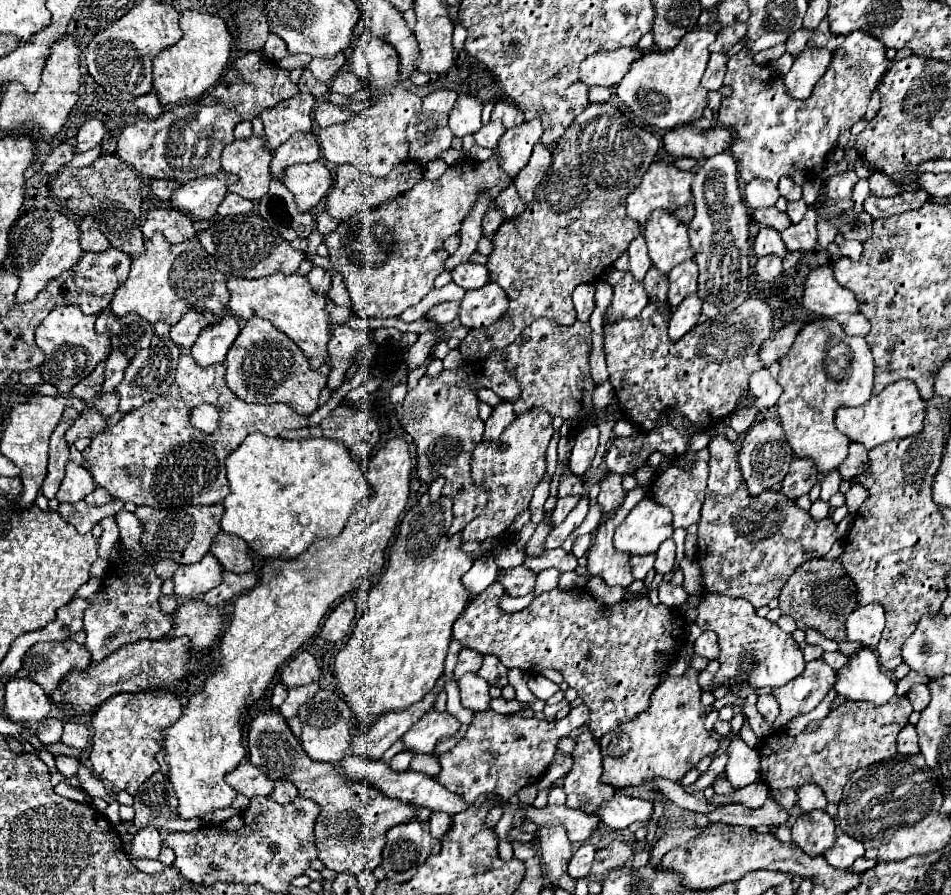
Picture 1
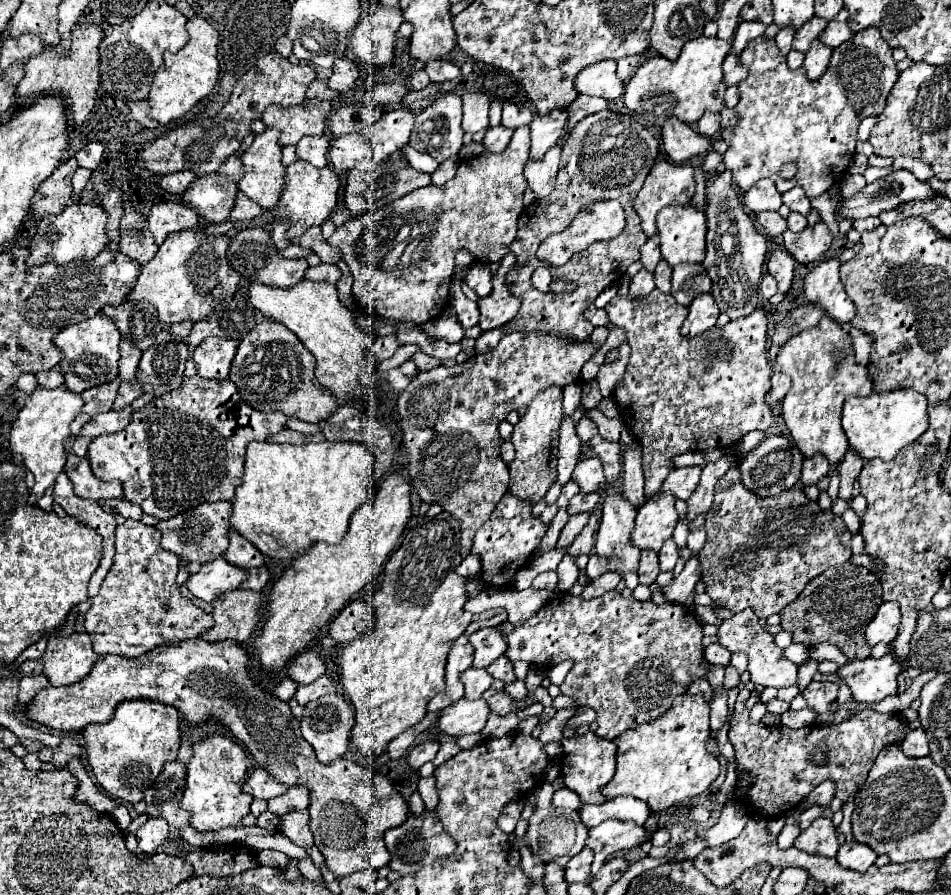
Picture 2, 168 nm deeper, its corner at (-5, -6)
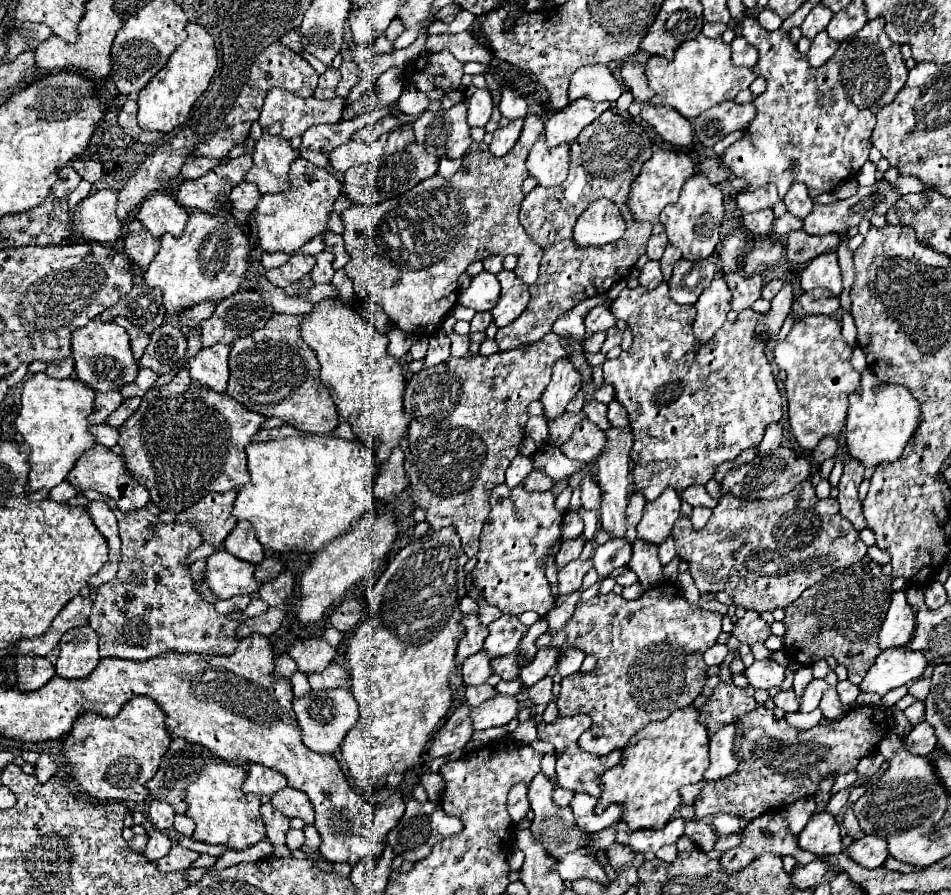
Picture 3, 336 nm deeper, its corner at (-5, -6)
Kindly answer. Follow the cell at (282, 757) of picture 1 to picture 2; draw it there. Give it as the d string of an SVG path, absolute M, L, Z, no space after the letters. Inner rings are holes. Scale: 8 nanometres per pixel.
M184 640L176 646L160 646L154 652L146 652L140 658L120 658L120 656L104 656L98 658L92 672L70 686L48 686L42 688L32 704L26 708L26 716L46 728L58 732L82 732L92 722L108 722L114 716L114 710L124 700L134 698L148 698L156 702L164 702L174 706L182 720L190 726L200 726L208 718L218 720L220 726L232 732L246 750L254 756L258 766L268 770L280 784L284 786L306 786L310 790L310 830L314 834L314 844L326 858L326 866L338 876L344 878L358 870L366 868L382 868L390 862L390 854L384 844L384 832L388 828L400 826L408 818L408 804L400 796L400 792L392 786L392 782L382 776L374 774L368 768L358 766L352 760L340 758L332 764L320 764L314 756L314 748L302 738L300 722L294 718L288 702L282 702L274 694L268 694L262 686L256 684L250 668L250 654L244 646L236 644L234 640L222 642L206 642L206 640Z

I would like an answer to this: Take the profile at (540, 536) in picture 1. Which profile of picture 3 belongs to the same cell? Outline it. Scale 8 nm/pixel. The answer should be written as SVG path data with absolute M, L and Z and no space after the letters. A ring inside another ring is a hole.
M502 484L494 488L498 498L492 500L492 510L484 522L480 536L478 562L472 570L472 580L476 588L484 592L488 604L494 604L502 610L502 614L522 614L526 610L534 610L540 616L548 614L556 600L552 596L550 584L544 576L542 558L548 548L560 540L560 524L562 512L554 508L552 492L526 492L522 484L516 488L508 488Z

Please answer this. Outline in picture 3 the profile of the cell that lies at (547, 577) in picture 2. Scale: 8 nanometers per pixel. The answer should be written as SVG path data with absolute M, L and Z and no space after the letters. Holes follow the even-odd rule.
M572 560L564 568L558 570L558 592L560 594L572 594L582 586L582 578L592 566L592 560Z

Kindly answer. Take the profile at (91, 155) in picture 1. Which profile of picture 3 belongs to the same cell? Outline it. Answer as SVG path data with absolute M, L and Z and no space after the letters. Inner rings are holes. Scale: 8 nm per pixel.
M82 180L82 182L78 184L78 188L70 194L70 202L68 202L72 210L76 210L78 202L80 202L80 200L84 200L84 198L90 194L90 188L92 188L92 184L90 184L90 182L86 182L86 180Z

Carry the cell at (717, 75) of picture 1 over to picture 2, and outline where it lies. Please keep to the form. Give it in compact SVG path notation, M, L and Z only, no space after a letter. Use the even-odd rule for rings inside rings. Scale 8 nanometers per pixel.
M730 52L730 54L726 56L722 68L724 68L724 82L726 82L728 86L734 86L734 84L738 84L740 80L744 80L744 76L746 76L746 72L748 72L748 70L740 64L738 54L734 54L734 52Z

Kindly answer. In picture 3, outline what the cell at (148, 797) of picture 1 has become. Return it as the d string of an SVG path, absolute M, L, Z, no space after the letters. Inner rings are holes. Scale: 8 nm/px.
M182 738L172 740L168 752L162 756L156 776L146 784L150 798L166 800L168 804L172 804L176 814L184 814L186 788L196 780L202 766L204 758L194 752L194 744L184 742Z

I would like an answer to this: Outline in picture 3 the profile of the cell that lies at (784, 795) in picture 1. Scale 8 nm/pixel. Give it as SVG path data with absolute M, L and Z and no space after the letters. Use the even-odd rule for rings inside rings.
M850 772L850 774L840 774L840 776L836 776L836 780L834 780L834 786L832 786L832 794L836 794L836 792L840 792L840 790L848 790L848 788L852 788L854 786L854 782L858 780L858 774L856 772Z

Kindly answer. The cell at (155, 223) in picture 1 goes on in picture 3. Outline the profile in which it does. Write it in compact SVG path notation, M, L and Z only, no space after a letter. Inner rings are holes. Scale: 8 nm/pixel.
M152 194L142 202L136 218L148 228L154 238L160 238L164 234L180 238L188 220L188 212L172 196Z

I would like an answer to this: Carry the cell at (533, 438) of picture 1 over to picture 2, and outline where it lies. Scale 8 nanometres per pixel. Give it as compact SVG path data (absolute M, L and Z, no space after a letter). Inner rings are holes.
M548 386L536 394L528 412L514 426L512 444L516 448L516 460L510 468L510 492L518 498L538 502L544 498L548 488L556 482L556 454L558 454L558 428L562 420L562 386Z

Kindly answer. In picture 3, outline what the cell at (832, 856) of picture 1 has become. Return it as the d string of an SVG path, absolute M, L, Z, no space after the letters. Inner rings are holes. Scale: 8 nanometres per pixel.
M862 836L860 840L854 840L848 848L846 854L860 866L872 870L882 866L882 862L888 856L886 840L880 840L878 836Z

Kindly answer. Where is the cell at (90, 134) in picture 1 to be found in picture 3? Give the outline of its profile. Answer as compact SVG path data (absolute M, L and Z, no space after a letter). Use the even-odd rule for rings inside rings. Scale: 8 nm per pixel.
M74 160L72 168L88 182L96 182L102 176L102 164L96 160Z

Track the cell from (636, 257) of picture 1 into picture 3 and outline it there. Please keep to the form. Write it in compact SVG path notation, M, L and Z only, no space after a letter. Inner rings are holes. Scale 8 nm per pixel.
M664 232L658 234L658 236L650 236L650 240L646 244L646 256L648 256L648 260L660 260L666 246L668 246L668 238L666 238Z

